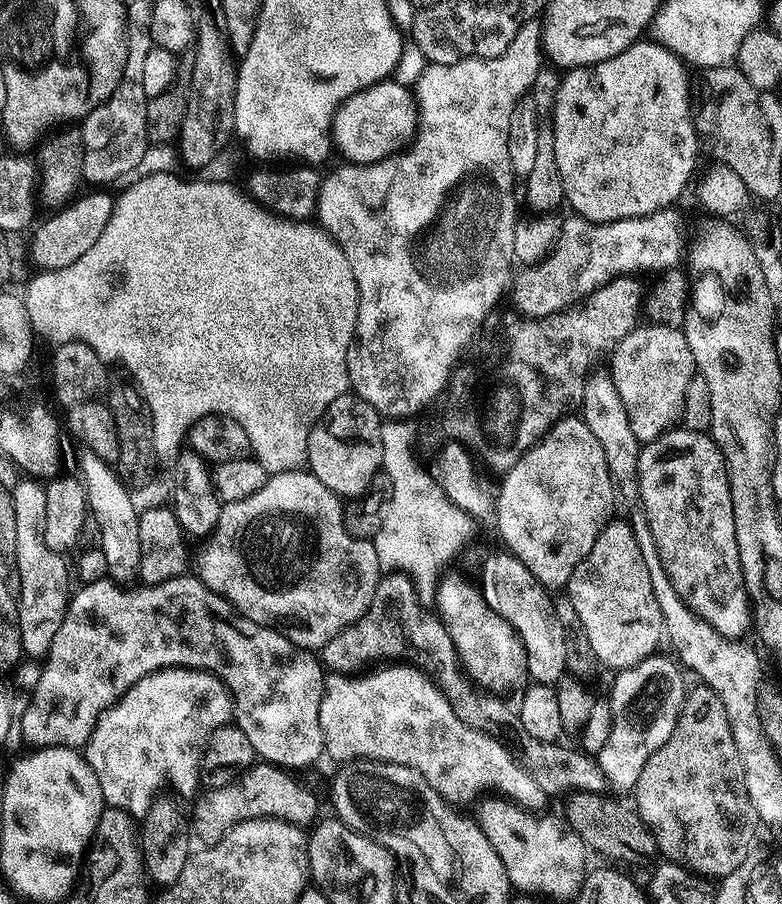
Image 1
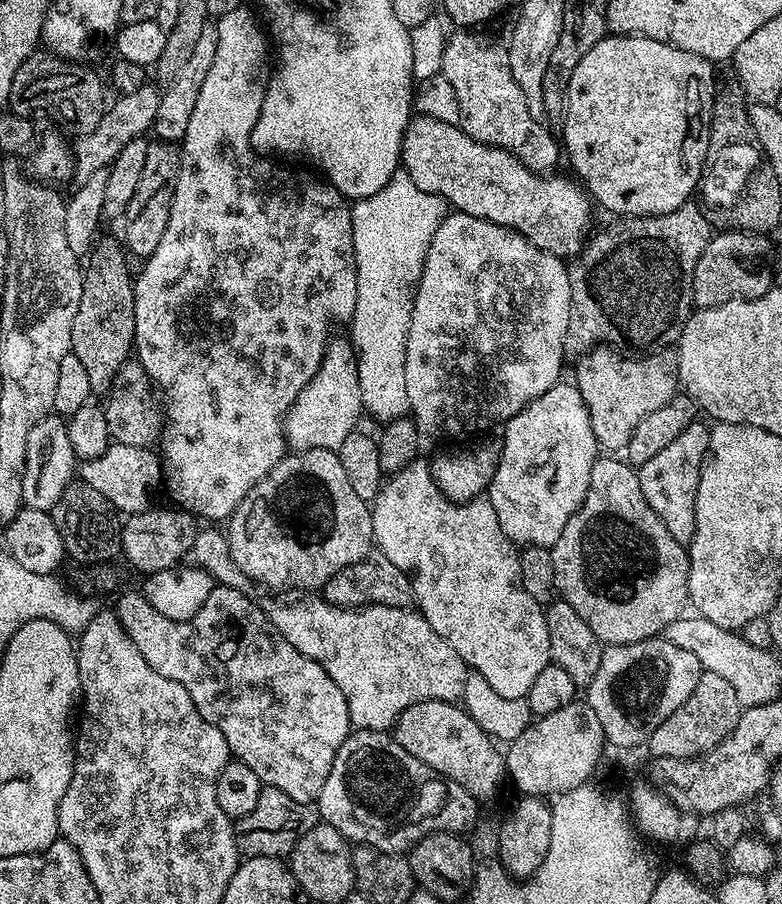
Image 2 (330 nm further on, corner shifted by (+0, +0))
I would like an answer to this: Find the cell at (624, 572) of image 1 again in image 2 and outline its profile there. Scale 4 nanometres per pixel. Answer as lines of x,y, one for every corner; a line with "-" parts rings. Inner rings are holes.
604,454
594,462
594,466
590,470
590,486
586,490
586,498
582,502
582,506
578,506
578,510
570,518
570,522
566,522
566,530
562,530
562,538
558,538
558,542
551,547
559,595
566,602
570,602
570,606
574,606
574,610
582,616
586,626
590,626
590,630
594,630
594,634
605,646
610,644
633,644
634,642
659,637
664,628
685,615
684,604
686,608
689,603
687,547
674,540
673,535
670,534
669,530
666,530
666,526
662,526
662,518
658,518
658,514
654,514
654,510
650,508
650,503
646,502
646,494
642,494
639,485
637,469
629,464
627,459
615,460
612,456
615,455

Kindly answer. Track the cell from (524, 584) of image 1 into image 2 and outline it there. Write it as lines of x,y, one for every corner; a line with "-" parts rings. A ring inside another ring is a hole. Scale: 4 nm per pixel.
417,458
401,472
391,473
390,479
371,501
375,547
379,555
390,558
398,570
408,573
414,604
420,615
430,622
442,639
458,650
469,669
490,682
494,694
502,694
502,698
525,699
534,678
538,678
538,673
552,658
545,609
522,590
517,545
502,530
492,503
487,498
464,503
449,500
432,479
431,467
422,460

